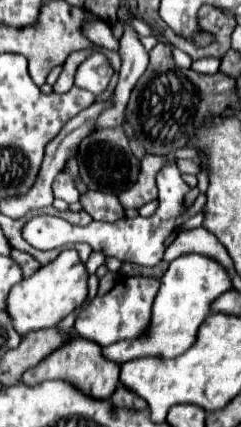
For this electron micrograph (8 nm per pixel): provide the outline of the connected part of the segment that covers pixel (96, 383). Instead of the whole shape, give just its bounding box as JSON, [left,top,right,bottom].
[21,338,119,400]

